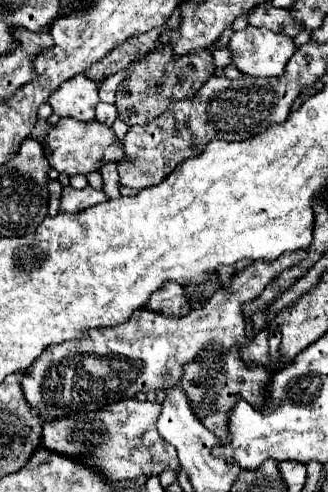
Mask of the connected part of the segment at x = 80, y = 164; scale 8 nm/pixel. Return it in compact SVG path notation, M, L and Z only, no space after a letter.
M61 118L59 124L53 126L51 132L45 136L43 144L47 146L47 158L49 158L51 168L67 176L75 176L75 174L89 176L91 172L99 172L103 164L121 162L125 158L123 144L115 136L113 128L99 122L97 118L91 122L79 122L75 118Z

